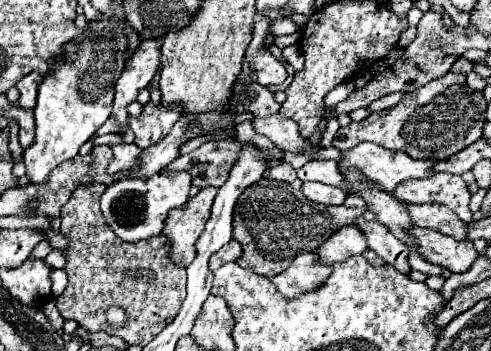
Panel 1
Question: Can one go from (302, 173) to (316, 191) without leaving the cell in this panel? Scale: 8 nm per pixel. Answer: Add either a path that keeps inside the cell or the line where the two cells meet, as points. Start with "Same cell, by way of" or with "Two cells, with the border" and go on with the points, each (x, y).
Two cells, with the border (304, 182), (322, 182), (329, 186), (341, 188), (341, 190), (349, 194)

